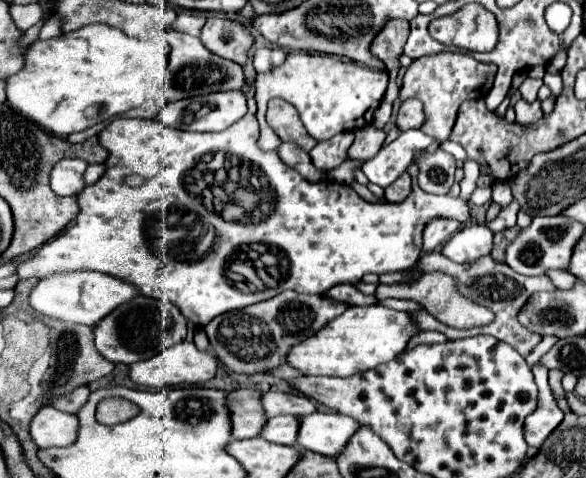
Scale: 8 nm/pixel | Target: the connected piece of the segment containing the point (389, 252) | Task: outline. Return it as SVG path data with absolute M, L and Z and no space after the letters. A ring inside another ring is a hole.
M245 114L239 122L235 122L233 126L229 126L227 130L223 132L181 132L181 130L173 130L173 128L167 128L167 126L161 126L161 122L157 120L137 120L137 118L117 118L113 120L109 126L105 126L101 132L99 132L99 142L101 146L109 152L109 158L105 162L107 166L107 172L103 174L103 178L99 178L95 184L91 186L85 186L85 190L79 194L79 216L75 218L75 224L71 228L67 228L65 232L61 232L57 238L53 238L51 242L43 244L37 254L33 258L29 258L27 262L21 262L17 266L17 274L19 278L47 278L49 274L55 274L55 272L73 272L73 270L99 270L99 272L105 272L105 274L111 274L115 278L121 278L125 282L131 282L135 284L135 288L143 294L143 296L155 296L159 300L165 300L165 302L173 302L183 314L187 320L191 320L195 326L205 326L211 318L219 316L219 314L225 314L225 312L231 312L231 310L241 310L249 304L255 304L255 302L261 302L261 300L269 300L273 298L275 294L283 292L283 290L297 290L297 292L303 292L303 294L323 294L327 292L329 288L337 286L337 284L355 284L361 280L363 274L367 272L373 272L377 276L381 274L387 274L387 272L401 272L401 270L409 270L417 258L421 258L421 232L423 228L427 226L429 220L433 218L455 218L459 222L469 222L469 206L461 200L461 198L451 198L451 196L433 196L433 194L425 194L423 190L417 184L417 174L419 169L415 162L411 162L407 172L412 178L412 191L409 194L407 200L399 202L399 204L373 204L373 202L367 202L363 200L351 186L345 186L345 184L337 184L337 182L307 182L305 178L301 178L301 174L297 174L293 168L285 166L281 162L281 158L277 158L275 152L261 152L257 148L257 138L259 138L259 124L257 124L257 118L253 114ZM217 150L223 150L227 154L223 154L223 172L229 174L227 182L225 182L225 190L227 190L227 198L219 198L221 202L225 202L225 218L221 218L221 202L215 200L215 194L213 198L197 198L197 196L203 196L207 192L203 192L205 188L197 188L197 180L203 180L203 172L199 170L199 162L205 154L209 152L217 152ZM237 158L249 158L249 168L257 168L257 184L265 186L265 192L263 188L259 186L259 200L255 198L257 204L257 210L265 210L265 214L261 214L261 222L249 222L249 224L239 224L239 220L245 222L245 212L249 212L253 206L249 206L249 200L251 196L257 196L253 194L257 186L249 186L249 168L237 168ZM135 174L135 184L127 186L125 184L125 176L131 176Z

